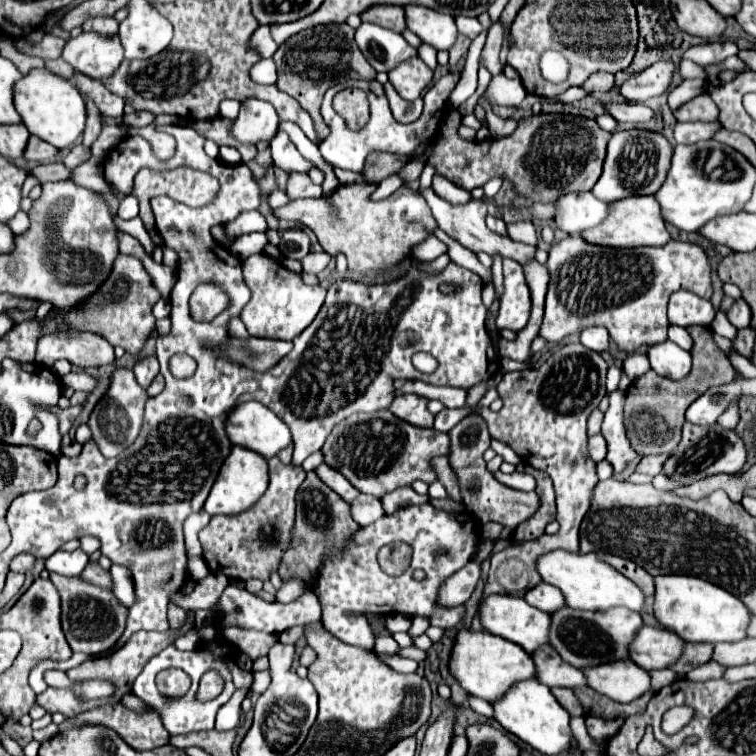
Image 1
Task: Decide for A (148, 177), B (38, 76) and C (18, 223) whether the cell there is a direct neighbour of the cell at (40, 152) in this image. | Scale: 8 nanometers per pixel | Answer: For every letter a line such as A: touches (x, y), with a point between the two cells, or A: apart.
A: apart
B: touches (46, 141)
C: apart

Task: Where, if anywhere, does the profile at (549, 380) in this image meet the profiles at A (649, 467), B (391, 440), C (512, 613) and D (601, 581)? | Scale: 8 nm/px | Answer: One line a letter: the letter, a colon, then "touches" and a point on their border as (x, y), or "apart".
A: apart
B: apart
C: touches (493, 593)
D: touches (546, 552)

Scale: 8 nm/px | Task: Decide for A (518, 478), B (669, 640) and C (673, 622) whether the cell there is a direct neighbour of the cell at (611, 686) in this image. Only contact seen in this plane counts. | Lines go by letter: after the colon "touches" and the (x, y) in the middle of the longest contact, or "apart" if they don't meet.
A: apart
B: touches (638, 665)
C: apart

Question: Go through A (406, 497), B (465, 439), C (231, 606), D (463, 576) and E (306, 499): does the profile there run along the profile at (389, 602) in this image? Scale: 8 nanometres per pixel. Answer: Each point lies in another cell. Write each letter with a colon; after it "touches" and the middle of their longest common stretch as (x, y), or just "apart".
A: touches (407, 505)
B: touches (471, 517)
C: touches (318, 603)
D: touches (441, 584)
E: touches (332, 554)

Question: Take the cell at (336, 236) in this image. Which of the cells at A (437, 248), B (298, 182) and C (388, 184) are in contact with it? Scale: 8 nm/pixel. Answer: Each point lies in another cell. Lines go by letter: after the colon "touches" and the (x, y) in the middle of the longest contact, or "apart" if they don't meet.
A: touches (418, 243)
B: touches (305, 198)
C: touches (385, 197)

